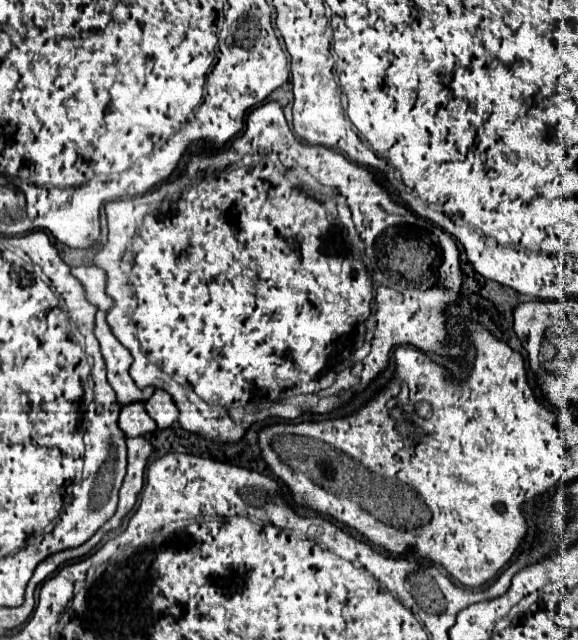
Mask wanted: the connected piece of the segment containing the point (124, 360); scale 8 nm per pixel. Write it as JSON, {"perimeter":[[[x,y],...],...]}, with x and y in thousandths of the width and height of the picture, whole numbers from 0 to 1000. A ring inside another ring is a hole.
{"perimeter":[[[176,484],[166,488],[166,494],[163,494],[163,525],[173,534],[173,550],[176,550],[180,566],[183,566],[187,597],[204,616],[201,628],[208,634],[221,634],[228,628],[253,628],[266,616],[266,606],[242,609],[242,606],[235,606],[235,600],[228,600],[228,591],[221,588],[221,569],[228,569],[228,556],[201,531],[201,525],[194,525],[194,519],[187,519],[180,494],[183,494],[183,488],[176,488]]]}

